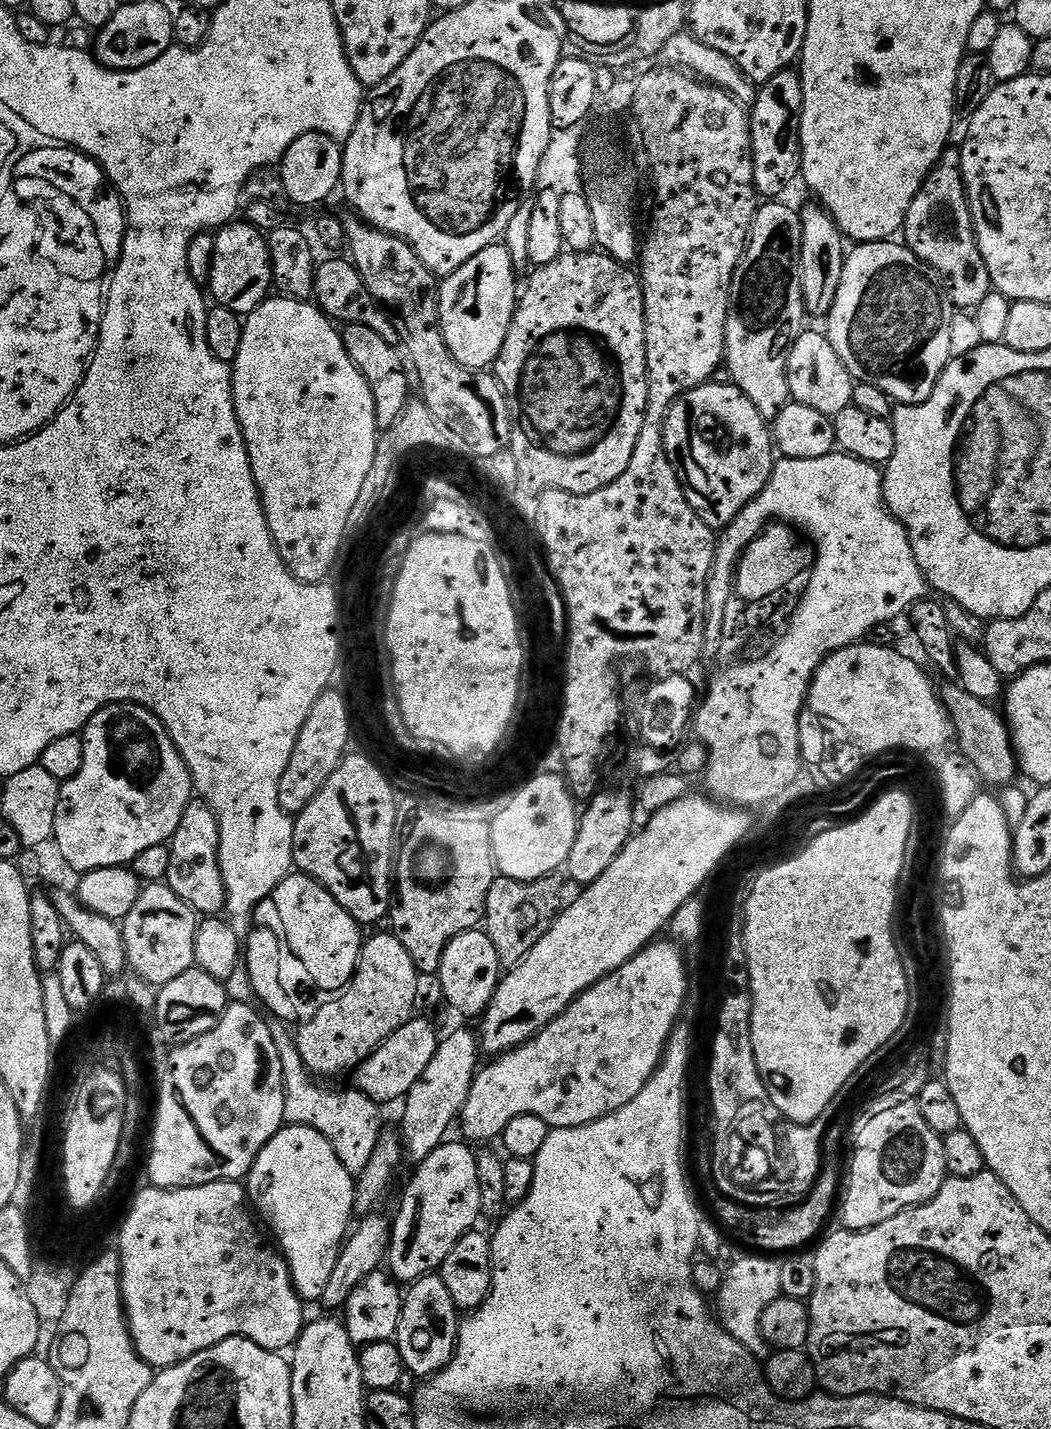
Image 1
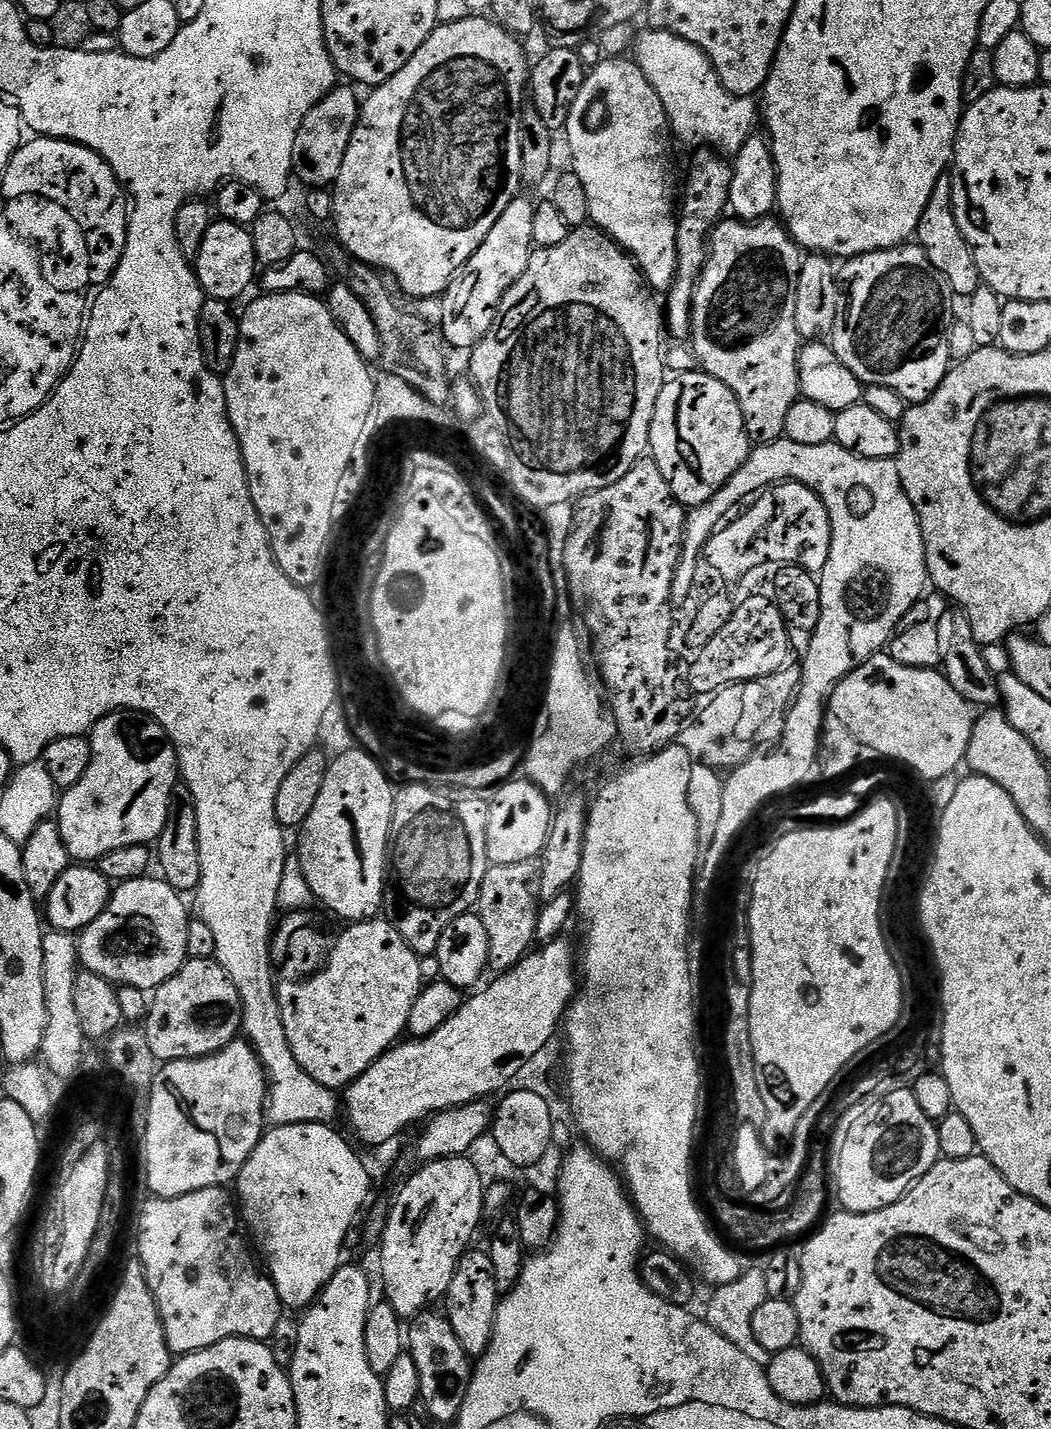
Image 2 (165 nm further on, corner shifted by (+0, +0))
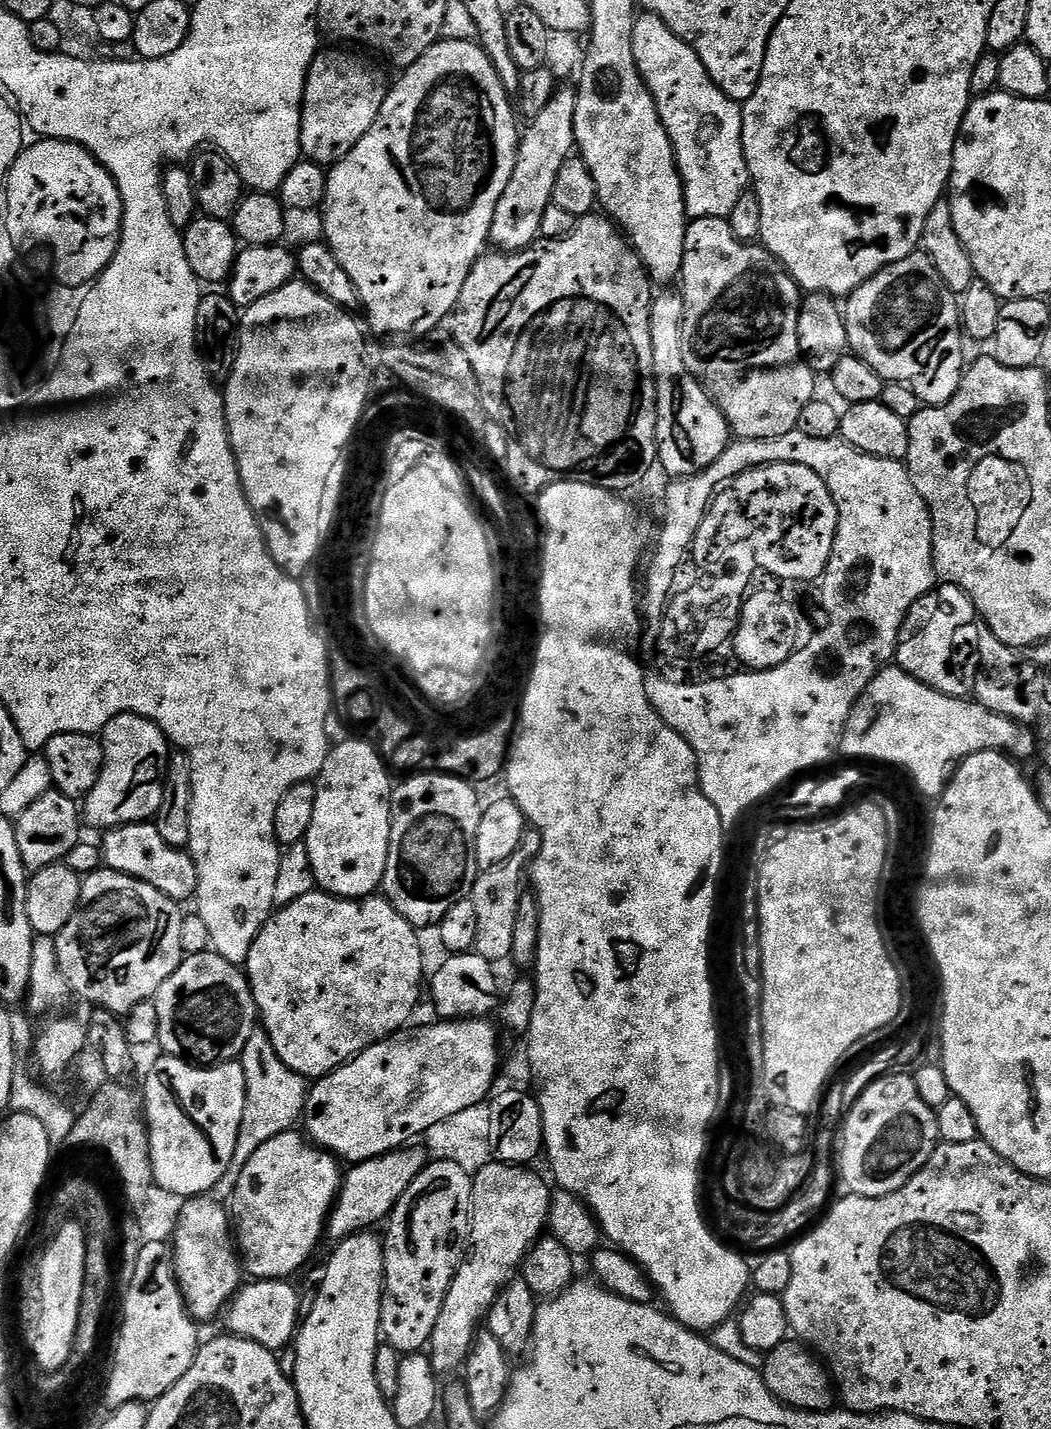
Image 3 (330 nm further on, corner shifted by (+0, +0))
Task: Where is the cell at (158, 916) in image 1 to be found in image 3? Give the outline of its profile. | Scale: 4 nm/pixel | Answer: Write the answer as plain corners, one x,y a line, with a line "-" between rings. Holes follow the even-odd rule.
107,866
83,877
80,907
56,935
58,966
62,966
62,974
66,974
66,982
72,987
73,997
80,999
81,996
86,1003
96,1004
92,1006
121,1018
127,1017
128,1012
138,1006
138,1002
152,1000
162,982
166,982
166,978
178,970
185,958
182,950
185,913
180,912
180,908
177,901
154,890
154,886

